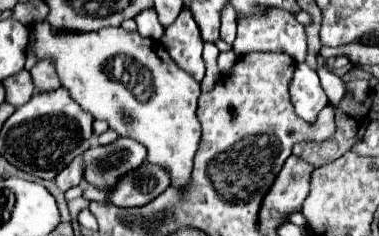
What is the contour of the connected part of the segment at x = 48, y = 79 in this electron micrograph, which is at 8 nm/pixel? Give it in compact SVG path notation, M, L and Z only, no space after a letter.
M43 59L39 61L33 69L31 69L33 81L35 81L35 89L37 91L53 91L61 87L61 81L55 73L55 65L51 59Z

